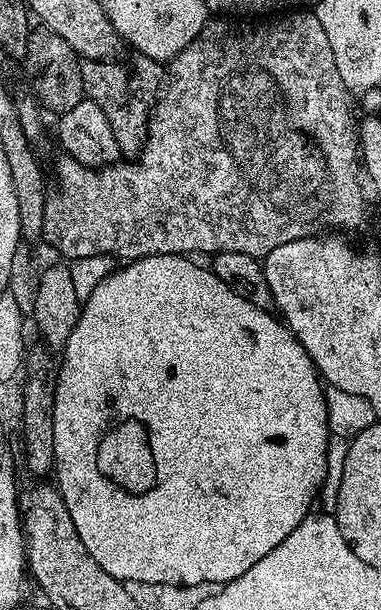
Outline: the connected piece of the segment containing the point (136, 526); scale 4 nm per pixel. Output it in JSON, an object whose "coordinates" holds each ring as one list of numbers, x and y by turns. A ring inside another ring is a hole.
{"coordinates":[[151,255,141,259,133,259,125,262,124,267,116,269,111,275,105,277,101,284,94,289,92,295,83,300,80,316,73,332,70,333,69,341,65,343,62,350,62,358,58,366,60,376,58,377,58,389,54,393,54,478,55,486,60,496,66,501,66,509,70,509,70,521,74,521,74,529,78,529,78,537,82,545,86,545,86,553,110,573,110,577,120,580,125,585,132,583,153,583,156,587,200,587,203,583,216,583,212,585,223,585,242,577,242,573,252,571,266,553,278,549,294,529,313,510,317,502,320,489,324,485,326,477,326,457,328,456,328,445,330,432,328,429,328,418,326,417,326,401,324,400,325,388,322,386,320,372,312,363,312,358,306,353,306,349,298,342,296,336,288,330,287,326,271,310,263,307,255,307,246,297,242,297,232,288,230,283,218,281,218,277,207,266,199,267,195,258,187,255]]}

